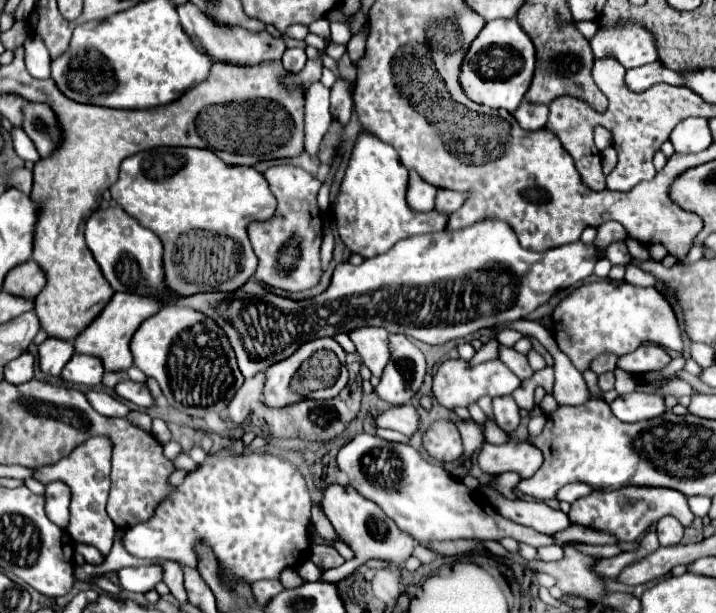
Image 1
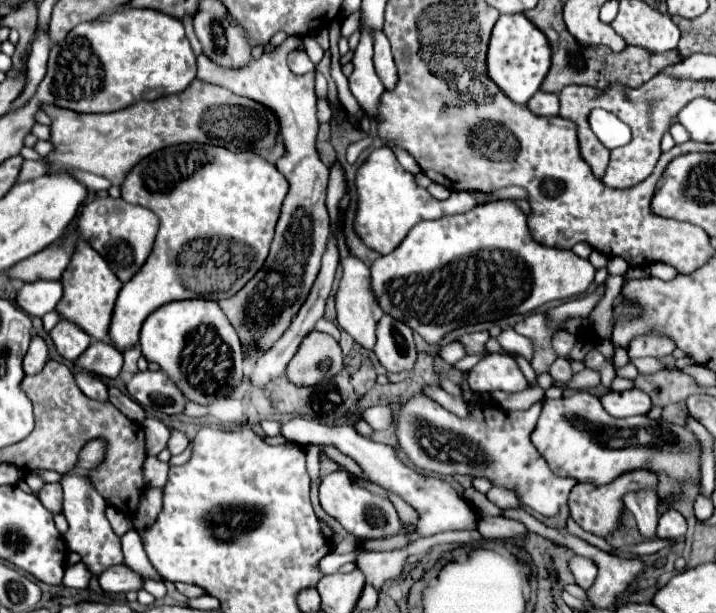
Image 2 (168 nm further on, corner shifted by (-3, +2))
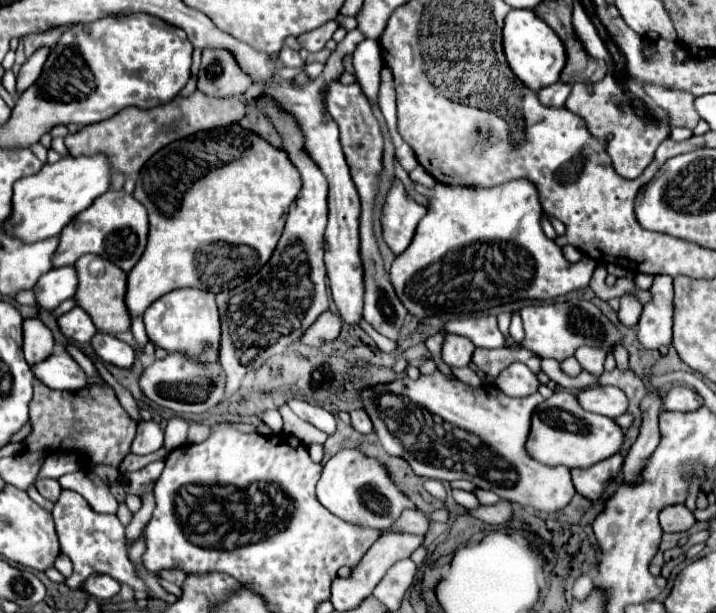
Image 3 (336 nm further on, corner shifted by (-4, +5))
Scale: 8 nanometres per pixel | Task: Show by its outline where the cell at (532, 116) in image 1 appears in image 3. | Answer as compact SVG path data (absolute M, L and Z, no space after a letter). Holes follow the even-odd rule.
M558 81L558 83L554 83L554 85L548 85L548 87L540 89L538 95L540 95L540 101L542 101L544 105L564 107L564 101L566 101L566 97L570 95L570 91L572 91L572 85L570 85L570 83Z

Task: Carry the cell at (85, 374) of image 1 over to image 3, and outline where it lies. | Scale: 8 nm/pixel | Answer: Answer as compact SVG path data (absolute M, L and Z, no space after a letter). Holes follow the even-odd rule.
M96 333L94 339L92 339L92 347L94 347L96 355L100 359L104 359L106 363L126 367L126 369L130 369L134 365L134 359L136 359L134 349L128 343L124 343L120 339L114 339L112 335Z

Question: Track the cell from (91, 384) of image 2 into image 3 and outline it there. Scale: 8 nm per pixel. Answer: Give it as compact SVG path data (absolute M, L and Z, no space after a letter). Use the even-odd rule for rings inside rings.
M66 351L52 353L48 359L44 359L38 365L32 365L30 369L32 369L34 377L50 389L76 391L86 383L84 371L78 367L78 363Z

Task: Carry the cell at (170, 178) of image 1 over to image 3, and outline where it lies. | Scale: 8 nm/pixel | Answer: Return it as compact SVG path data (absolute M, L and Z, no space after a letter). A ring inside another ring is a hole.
M238 123L230 127L232 135L228 133L224 137L228 141L234 139L232 145L226 139L214 139L212 133L202 131L188 139L174 141L142 167L134 197L148 209L150 233L144 255L128 275L126 305L132 317L142 315L158 297L180 287L196 287L212 293L234 289L250 275L258 273L272 257L284 231L288 207L302 189L302 179L284 149L276 149L272 143L242 129Z

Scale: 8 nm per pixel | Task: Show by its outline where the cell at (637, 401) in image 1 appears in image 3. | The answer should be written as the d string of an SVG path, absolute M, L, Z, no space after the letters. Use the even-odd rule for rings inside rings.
M588 387L576 393L576 399L584 411L598 413L604 417L620 417L628 409L628 397L618 387Z

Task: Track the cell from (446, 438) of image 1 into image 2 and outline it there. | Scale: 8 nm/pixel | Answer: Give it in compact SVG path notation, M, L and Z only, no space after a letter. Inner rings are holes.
M413 396L399 412L399 446L421 470L441 476L485 476L495 486L515 490L521 506L529 506L543 516L557 514L557 508L567 504L569 492L577 480L557 478L529 440L529 434L533 432L541 412L541 402L523 412L503 410L493 404L493 400L475 402L475 406L469 406L469 418L457 418L435 400L427 396Z

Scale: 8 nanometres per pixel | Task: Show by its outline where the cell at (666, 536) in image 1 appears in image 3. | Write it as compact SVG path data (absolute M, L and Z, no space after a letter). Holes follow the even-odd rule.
M676 503L676 505L668 505L660 511L660 525L662 531L666 533L678 533L678 531L688 531L694 525L694 515L692 511L688 511L686 505Z

